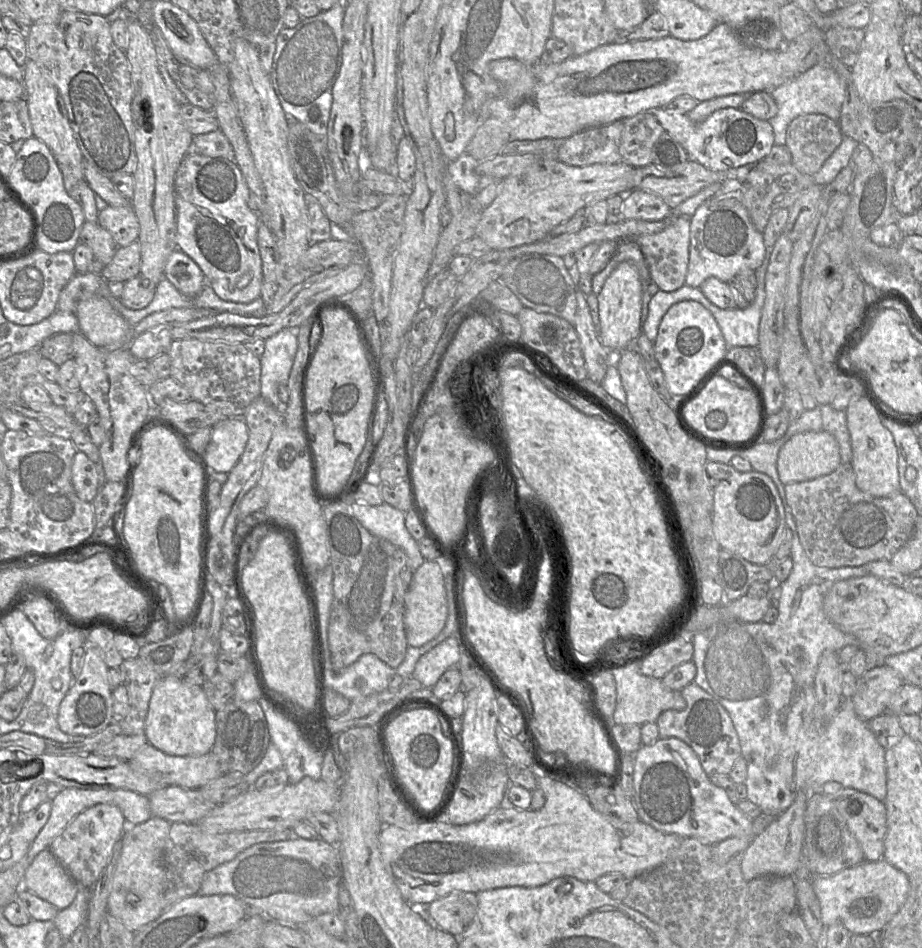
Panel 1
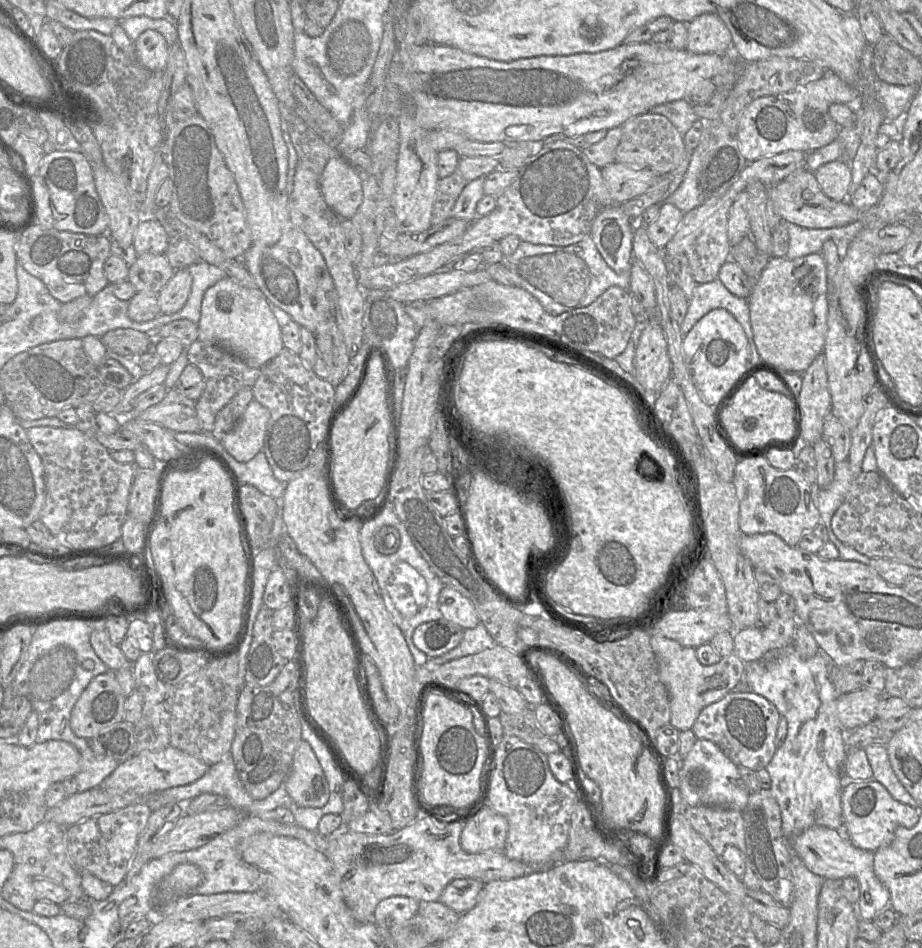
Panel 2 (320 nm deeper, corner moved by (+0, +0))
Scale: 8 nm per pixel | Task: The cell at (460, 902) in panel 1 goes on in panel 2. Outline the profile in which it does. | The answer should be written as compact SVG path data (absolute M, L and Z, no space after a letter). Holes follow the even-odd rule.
M472 878L454 879L447 884L437 901L458 914L471 910L479 900L484 883Z

